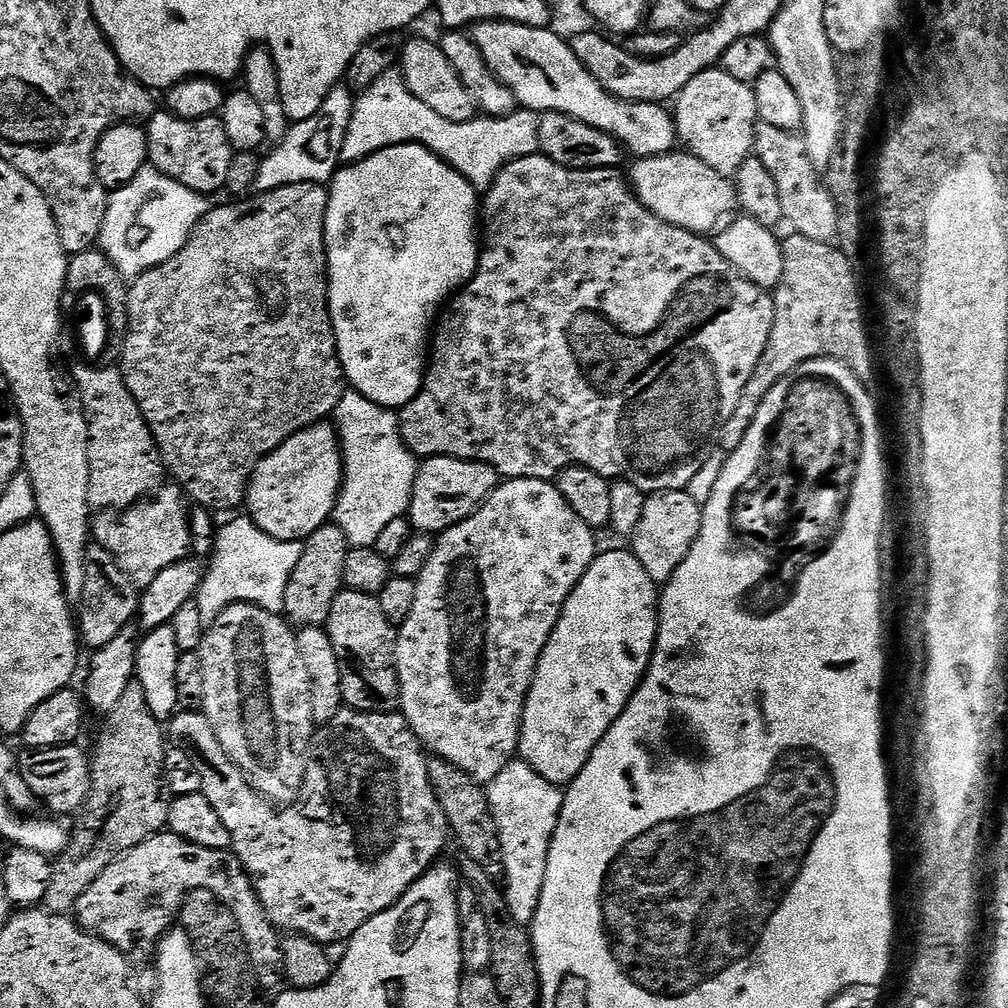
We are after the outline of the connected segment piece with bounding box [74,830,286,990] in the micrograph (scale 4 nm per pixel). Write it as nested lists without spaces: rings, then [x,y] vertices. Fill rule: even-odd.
[[[170,830],[146,838],[138,846],[131,848],[125,856],[119,856],[114,863],[106,866],[106,870],[102,870],[98,878],[94,878],[86,894],[78,898],[74,909],[74,919],[84,931],[99,936],[122,953],[131,953],[131,948],[136,948],[140,944],[141,958],[151,961],[160,937],[177,923],[184,899],[194,890],[210,890],[232,911],[244,935],[244,942],[248,946],[248,953],[256,971],[257,984],[264,990],[276,987],[279,989],[281,987],[279,984],[283,985],[286,980],[284,955],[280,945],[281,933],[272,925],[258,894],[252,889],[252,880],[248,877],[248,871],[245,870],[236,853],[229,849],[214,850],[206,846],[198,846]]]

